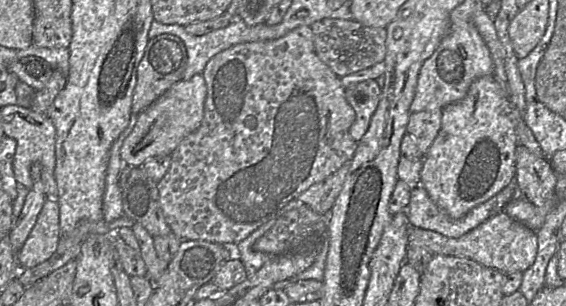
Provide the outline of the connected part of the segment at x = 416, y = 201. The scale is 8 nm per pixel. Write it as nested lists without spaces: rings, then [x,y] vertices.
[[[513,179],[507,187],[488,201],[473,208],[461,219],[452,219],[430,199],[426,189],[419,185],[411,190],[411,198],[406,208],[410,225],[438,232],[450,238],[459,238],[475,229],[494,214],[504,211],[515,194],[517,183]]]

